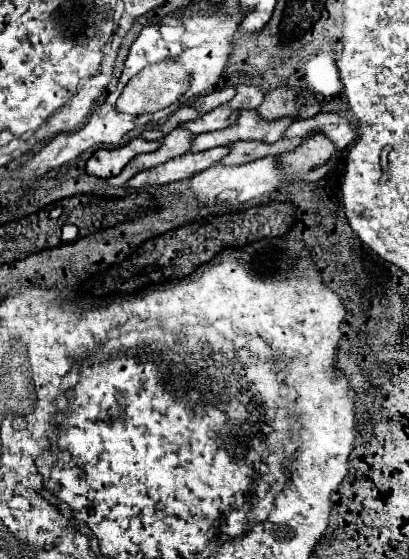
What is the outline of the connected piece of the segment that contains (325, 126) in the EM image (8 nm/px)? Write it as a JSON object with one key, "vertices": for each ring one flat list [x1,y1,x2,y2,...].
{"vertices":[[318,113,316,117,306,119,306,121,294,121,284,131,284,137,286,139,294,139,294,137,306,139,316,133,326,133,326,137,336,145,338,151,346,149,356,137,354,127,344,117,340,117,336,113]]}

